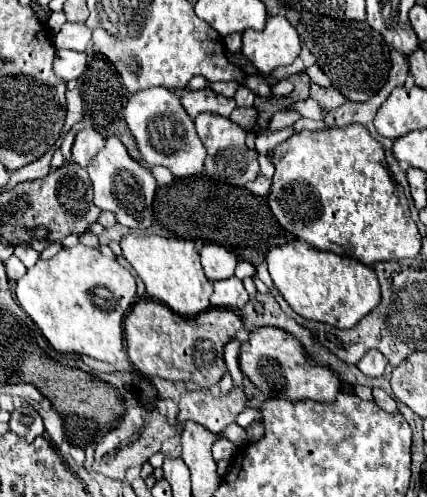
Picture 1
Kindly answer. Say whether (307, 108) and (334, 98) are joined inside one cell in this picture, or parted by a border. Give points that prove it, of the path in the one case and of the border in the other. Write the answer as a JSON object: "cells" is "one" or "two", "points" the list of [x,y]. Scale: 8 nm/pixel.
{"cells":"two","points":[[309,97],[315,98],[318,101],[318,104],[320,104],[320,106],[325,110],[325,112]]}

